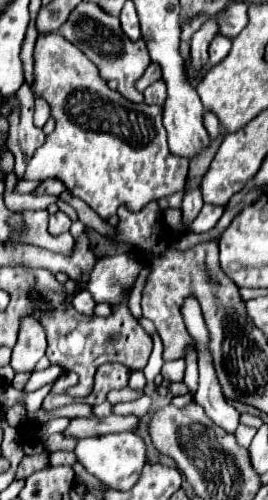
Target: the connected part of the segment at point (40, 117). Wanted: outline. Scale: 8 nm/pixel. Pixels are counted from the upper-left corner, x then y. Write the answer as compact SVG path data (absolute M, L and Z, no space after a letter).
M33 92L33 96L35 96L35 114L33 114L33 124L37 126L37 128L43 128L43 124L49 120L49 116L51 116L51 108L47 106L47 102L43 102L43 98L39 98L39 94L35 94Z

